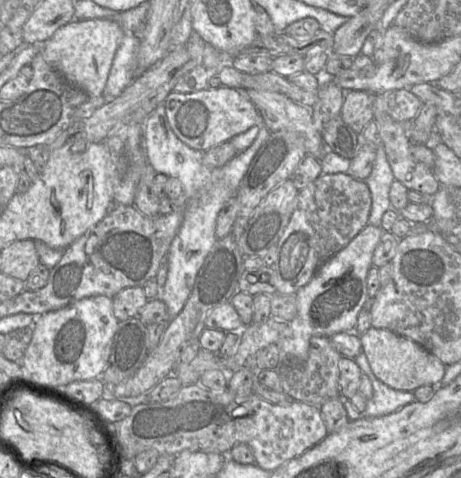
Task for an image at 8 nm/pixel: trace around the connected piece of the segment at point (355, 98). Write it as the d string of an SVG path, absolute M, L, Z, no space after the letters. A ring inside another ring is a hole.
M349 90L344 93L340 116L357 133L374 120L374 95L358 90Z

